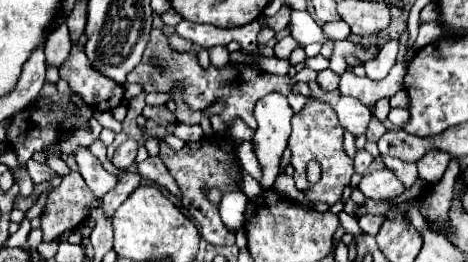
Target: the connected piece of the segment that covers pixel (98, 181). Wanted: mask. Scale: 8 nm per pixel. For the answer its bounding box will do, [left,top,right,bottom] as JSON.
[74,147,116,197]

